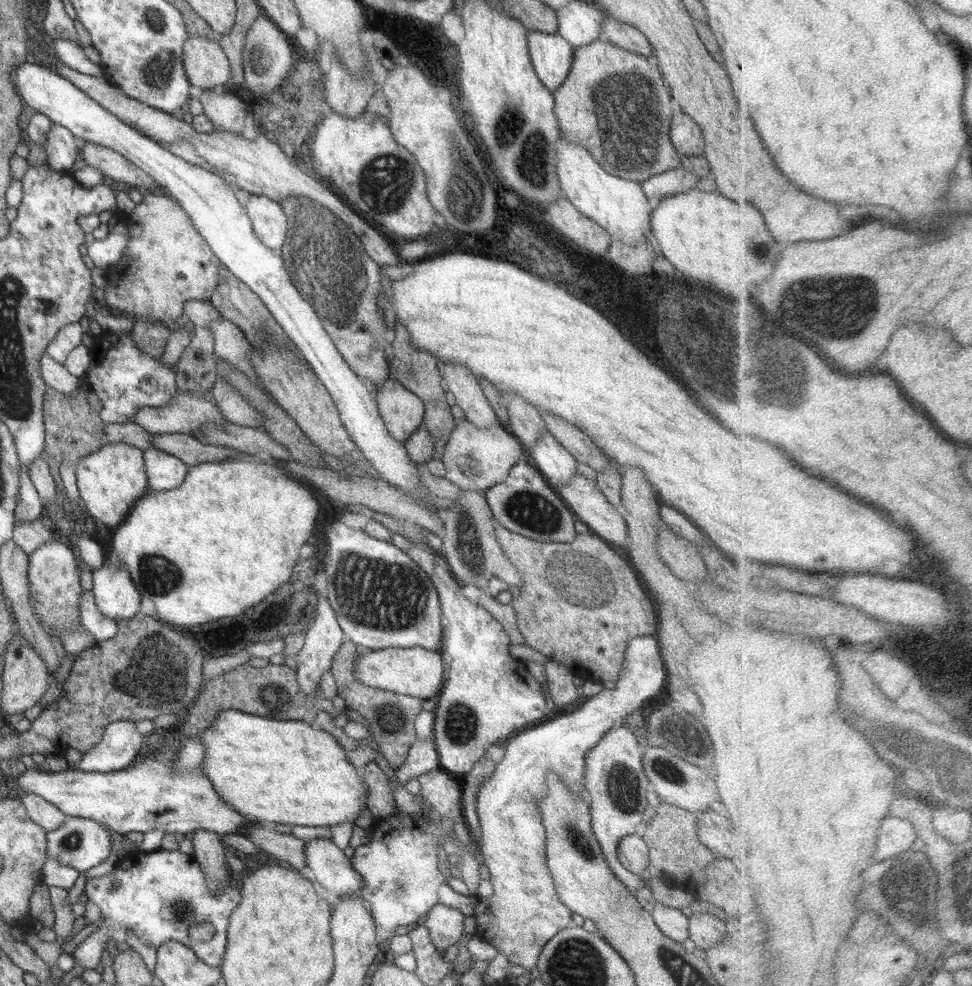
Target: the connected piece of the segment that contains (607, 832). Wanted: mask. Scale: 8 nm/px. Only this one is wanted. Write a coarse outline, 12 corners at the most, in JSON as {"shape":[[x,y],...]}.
{"shape":[[610,730],[585,758],[592,833],[634,894],[646,883],[618,861],[647,806],[638,736]]}

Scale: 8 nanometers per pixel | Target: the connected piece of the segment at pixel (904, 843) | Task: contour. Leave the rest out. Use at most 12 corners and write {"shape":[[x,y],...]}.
{"shape":[[904,818],[881,822],[880,860],[908,853],[920,838]]}

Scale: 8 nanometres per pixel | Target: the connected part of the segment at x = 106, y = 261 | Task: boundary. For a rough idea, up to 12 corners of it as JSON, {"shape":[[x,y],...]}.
{"shape":[[114,214],[104,240],[87,244],[94,266],[118,262],[128,246],[128,225]]}

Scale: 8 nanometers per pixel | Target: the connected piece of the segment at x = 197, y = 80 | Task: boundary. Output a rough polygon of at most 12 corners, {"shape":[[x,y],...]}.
{"shape":[[189,35],[182,62],[195,92],[227,86],[231,63],[216,37]]}

